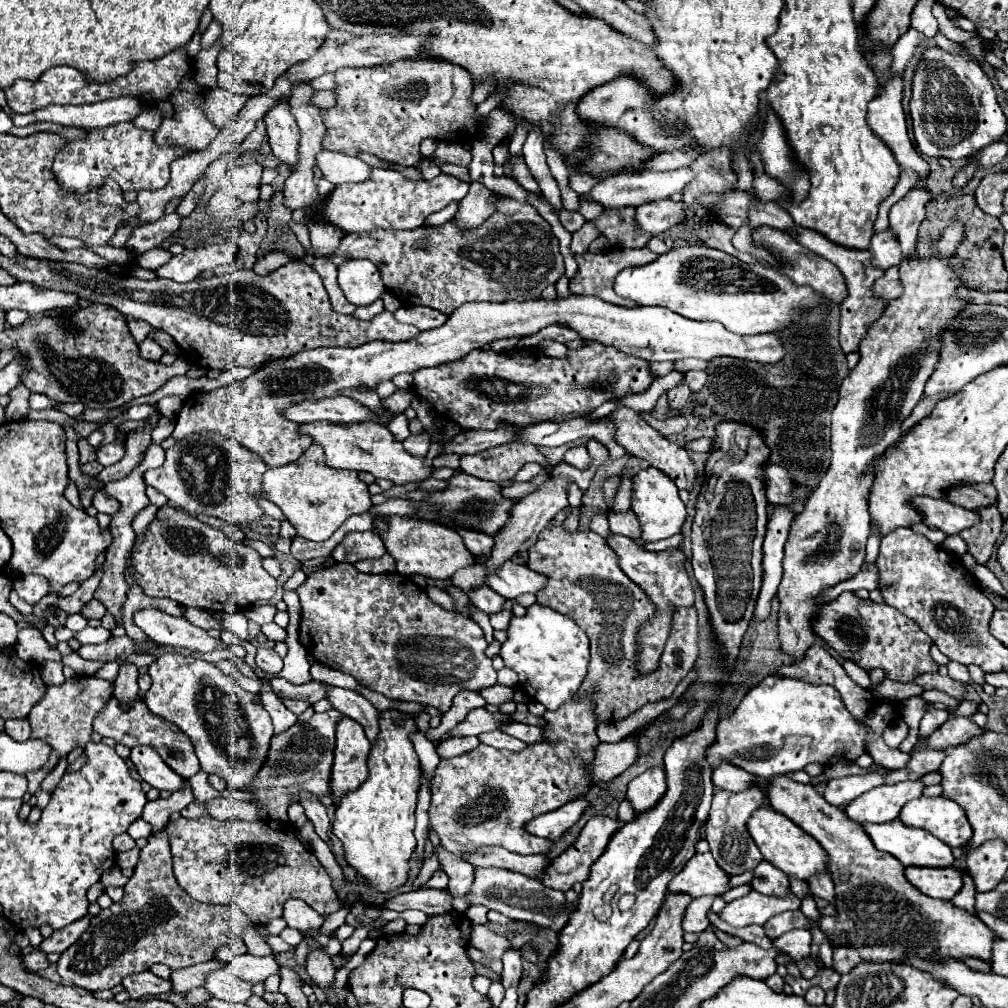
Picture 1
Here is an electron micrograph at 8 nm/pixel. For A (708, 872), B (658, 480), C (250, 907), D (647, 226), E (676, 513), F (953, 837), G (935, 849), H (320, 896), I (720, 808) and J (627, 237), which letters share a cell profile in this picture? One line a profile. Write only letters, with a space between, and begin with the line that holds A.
A
B E
C H
D
F
G
I
J

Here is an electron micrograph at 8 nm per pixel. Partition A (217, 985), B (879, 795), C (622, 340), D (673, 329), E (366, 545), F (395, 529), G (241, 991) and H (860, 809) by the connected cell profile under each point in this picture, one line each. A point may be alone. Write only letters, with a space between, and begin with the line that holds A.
A G
B H
C D
E
F

